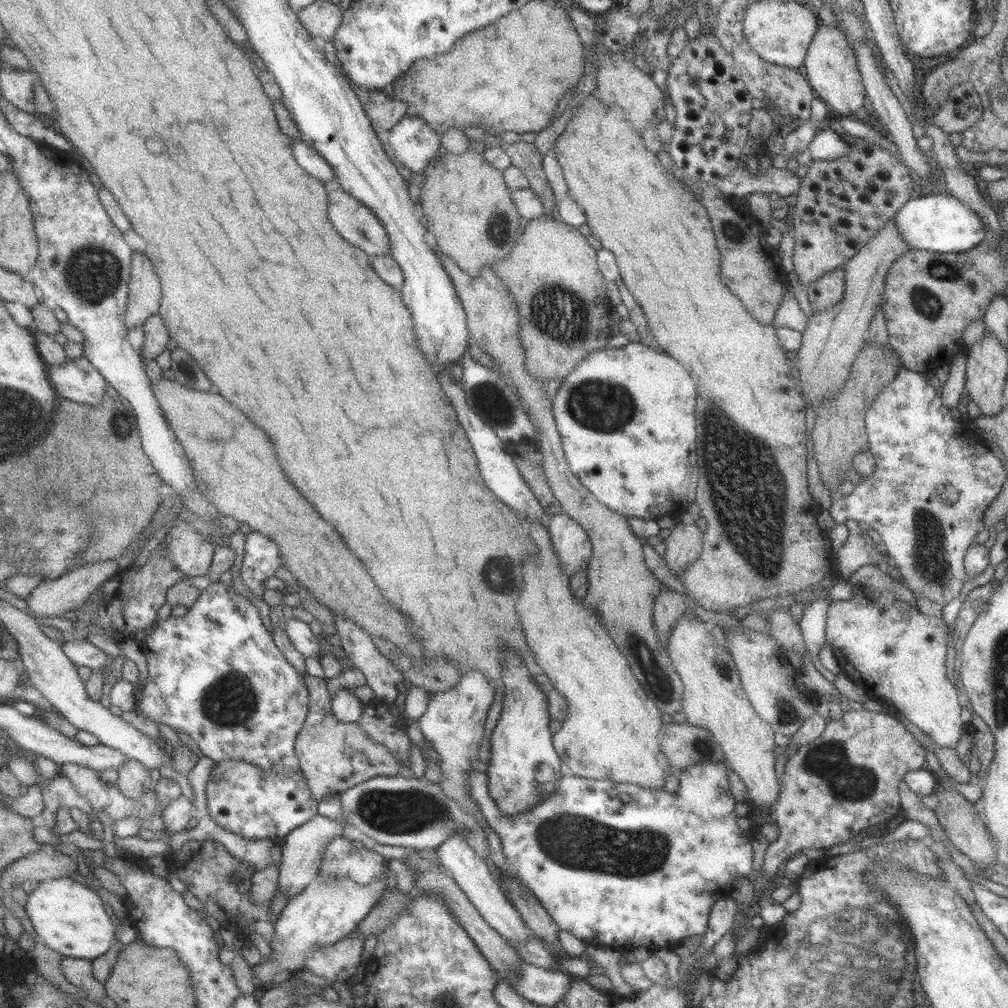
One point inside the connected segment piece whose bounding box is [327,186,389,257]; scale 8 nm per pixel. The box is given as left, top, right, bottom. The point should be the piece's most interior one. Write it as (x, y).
(352, 221)

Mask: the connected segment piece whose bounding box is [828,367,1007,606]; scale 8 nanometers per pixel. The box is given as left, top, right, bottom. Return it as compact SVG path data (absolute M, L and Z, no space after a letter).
M901 367L895 373L893 380L873 399L873 404L865 411L864 425L866 428L868 451L873 455L875 468L868 477L861 478L860 483L856 485L852 493L832 498L832 503L828 508L829 516L839 524L844 524L848 518L869 524L870 528L875 530L880 536L879 548L881 552L886 553L892 564L899 569L903 578L900 584L905 585L913 594L915 593L915 597L923 596L923 598L931 600L936 605L943 606L959 594L961 585L967 580L963 564L967 547L973 543L977 532L982 530L982 512L986 506L989 506L989 503L992 502L995 496L999 494L1000 488L1007 478L1007 471L1002 465L1001 459L991 453L988 444L979 435L977 430L967 425L965 420L959 419L954 411L942 403L939 389L929 385L925 377L921 376L921 373L907 370L905 367Z

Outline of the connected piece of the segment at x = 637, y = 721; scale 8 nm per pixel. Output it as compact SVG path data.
M520 518L521 522L525 523L528 526L529 536L533 539L533 542L537 545L538 553L535 556L530 556L528 560L524 562L524 567L522 570L523 575L523 586L525 588L521 592L521 596L517 598L517 604L515 604L515 610L519 614L519 622L523 626L523 632L525 632L525 644L531 648L530 652L535 654L535 662L539 664L539 671L543 670L542 674L547 674L549 682L555 682L553 688L559 690L567 704L569 704L567 709L567 714L565 719L562 721L560 729L558 729L555 734L552 736L552 746L555 750L555 753L559 756L559 761L563 762L571 774L593 780L612 780L613 782L627 783L627 784L636 784L641 788L648 788L649 790L654 790L654 788L662 788L667 780L667 777L674 771L667 758L663 756L661 752L660 745L660 728L662 727L661 723L661 713L659 709L653 704L653 701L649 701L649 698L645 695L645 692L641 689L641 686L637 683L637 680L633 677L632 672L630 671L629 666L627 665L627 660L621 655L621 652L617 650L612 642L611 636L603 629L603 625L599 623L599 618L593 614L593 611L589 611L582 601L576 600L572 595L572 592L569 588L569 579L558 566L557 557L554 555L554 550L552 549L550 543L550 536L548 530L545 527L546 519L544 521L538 520L538 522L525 522L525 519Z

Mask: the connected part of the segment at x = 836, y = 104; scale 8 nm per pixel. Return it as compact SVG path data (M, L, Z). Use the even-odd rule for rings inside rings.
M818 25L818 29L815 31L805 53L802 71L816 96L837 114L850 116L863 106L864 86L856 65L852 46L836 26Z

